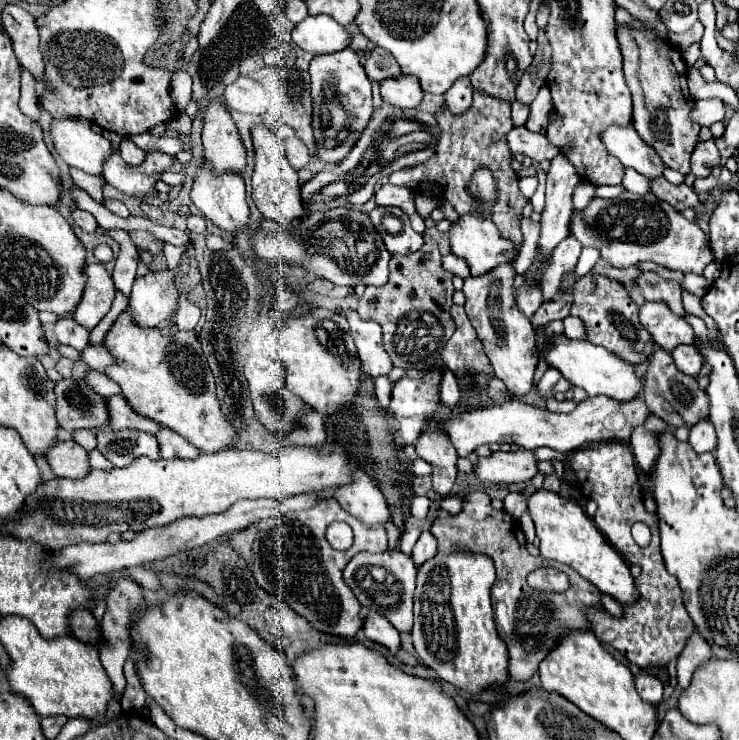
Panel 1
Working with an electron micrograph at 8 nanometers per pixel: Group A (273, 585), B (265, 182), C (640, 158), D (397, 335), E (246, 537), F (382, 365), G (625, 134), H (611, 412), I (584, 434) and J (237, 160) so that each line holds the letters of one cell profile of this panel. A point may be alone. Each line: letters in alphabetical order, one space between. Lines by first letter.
A E
B
C G
D
F
H I
J

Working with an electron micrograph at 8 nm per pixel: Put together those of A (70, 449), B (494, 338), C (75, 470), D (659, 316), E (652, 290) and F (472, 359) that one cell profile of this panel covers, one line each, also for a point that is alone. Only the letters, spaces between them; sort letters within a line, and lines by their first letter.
A C
B
D
E
F

